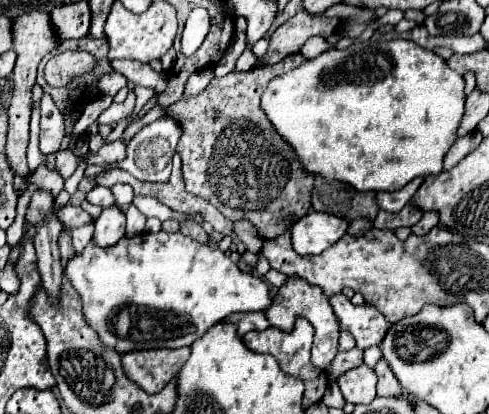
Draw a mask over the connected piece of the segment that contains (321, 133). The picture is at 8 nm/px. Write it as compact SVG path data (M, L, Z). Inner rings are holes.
M412 40L358 42L358 44L348 46L346 50L326 50L318 58L308 60L304 66L298 66L298 68L286 72L284 76L274 78L272 84L268 84L268 88L266 88L264 96L262 96L262 110L268 114L270 122L278 130L278 134L292 144L292 148L298 152L304 168L310 174L322 174L322 176L346 182L346 184L354 186L360 192L368 192L368 190L394 192L394 190L400 190L402 186L406 186L410 180L414 180L418 176L440 174L444 156L450 150L450 146L454 144L454 140L456 140L456 126L460 126L460 118L464 116L464 104L466 104L464 78L458 72L450 70L446 60L442 60L436 52L420 48Z

